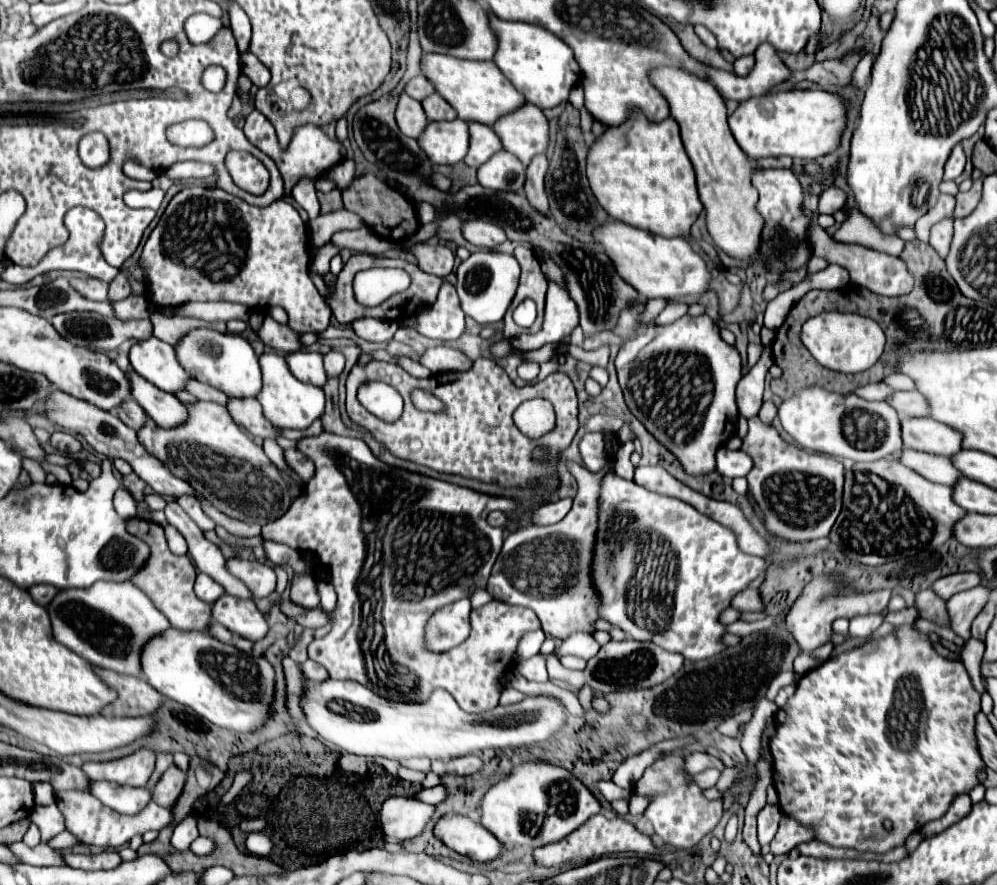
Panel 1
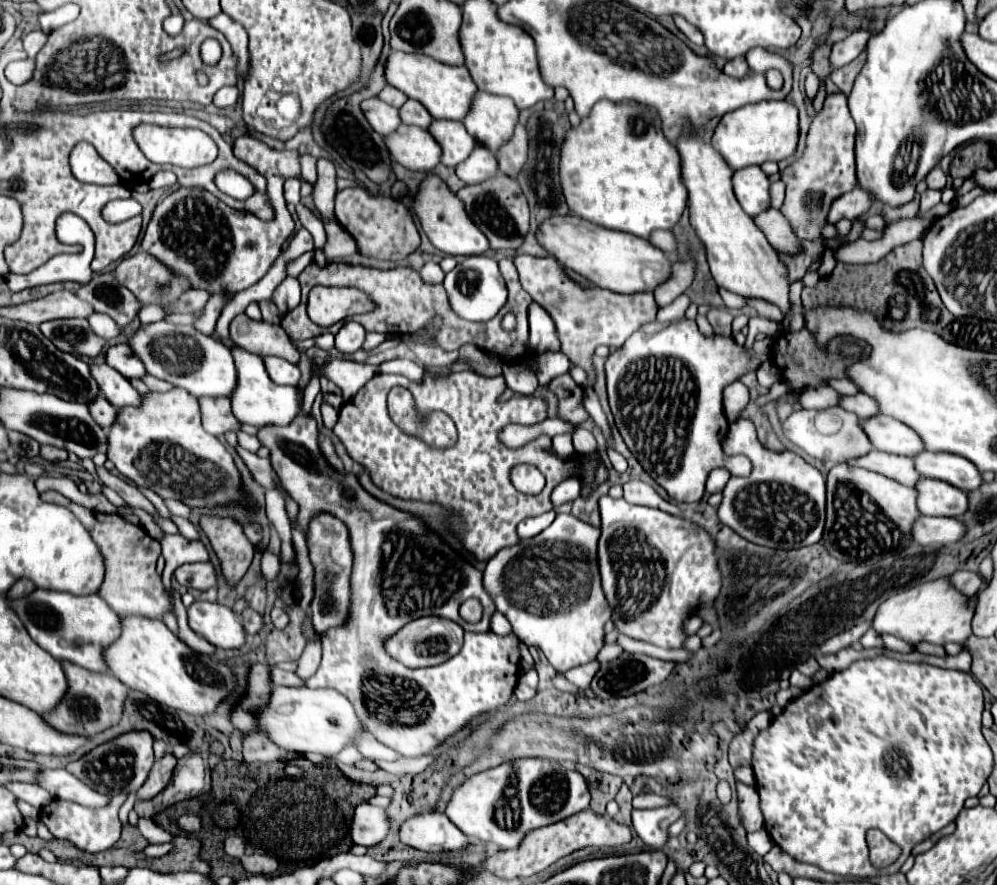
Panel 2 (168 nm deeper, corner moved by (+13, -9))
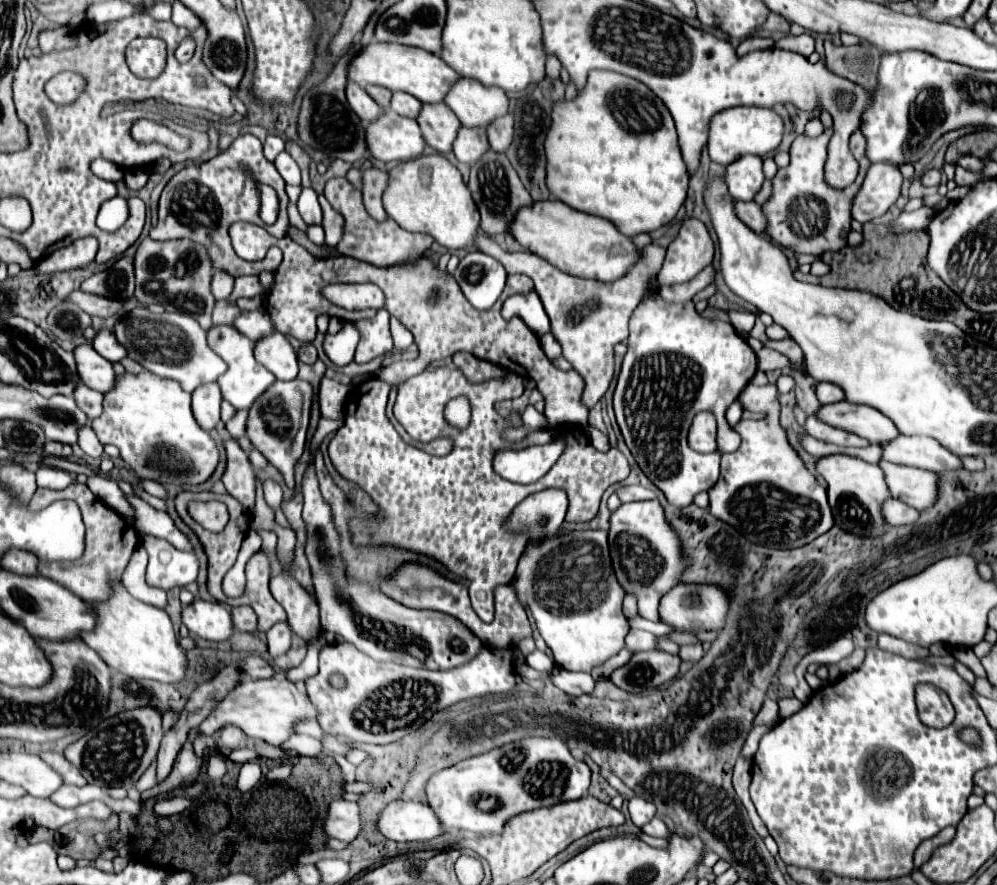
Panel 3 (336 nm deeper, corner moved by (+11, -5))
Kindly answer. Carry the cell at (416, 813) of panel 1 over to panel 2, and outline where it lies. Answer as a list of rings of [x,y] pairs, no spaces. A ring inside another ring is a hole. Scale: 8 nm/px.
[[[359,804],[355,808],[353,824],[351,824],[351,838],[355,844],[361,846],[375,846],[389,834],[391,820],[385,808],[371,806],[371,804]]]

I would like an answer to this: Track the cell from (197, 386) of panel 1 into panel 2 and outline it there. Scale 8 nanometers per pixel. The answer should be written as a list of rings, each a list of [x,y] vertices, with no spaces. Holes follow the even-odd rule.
[[[143,376],[143,382],[149,386],[149,390],[151,392],[169,392],[169,390],[173,390],[175,386],[171,386],[169,382],[163,382],[163,380],[159,380],[159,378],[155,378],[155,376]]]

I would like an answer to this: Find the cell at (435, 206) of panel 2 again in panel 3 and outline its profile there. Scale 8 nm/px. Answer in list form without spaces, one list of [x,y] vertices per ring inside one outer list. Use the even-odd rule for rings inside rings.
[[[441,154],[419,156],[391,168],[383,192],[383,208],[401,228],[431,234],[441,246],[453,250],[469,246],[479,230],[479,212],[461,172]]]

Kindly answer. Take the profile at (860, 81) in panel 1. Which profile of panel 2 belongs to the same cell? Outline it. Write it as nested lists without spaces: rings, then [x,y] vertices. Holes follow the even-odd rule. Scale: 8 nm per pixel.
[[[837,92],[825,98],[821,112],[815,116],[811,130],[807,134],[807,150],[801,160],[789,164],[781,178],[787,184],[785,202],[781,212],[791,220],[797,236],[801,240],[819,238],[819,230],[825,224],[827,208],[835,196],[841,196],[855,188],[855,122],[847,108],[847,96]]]

